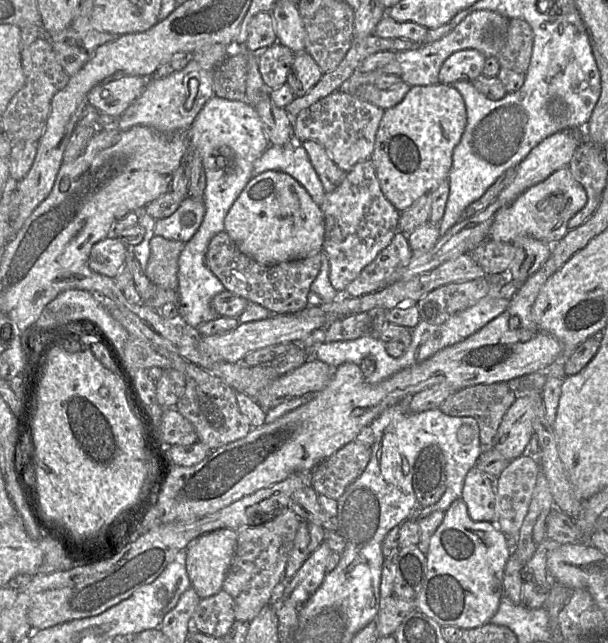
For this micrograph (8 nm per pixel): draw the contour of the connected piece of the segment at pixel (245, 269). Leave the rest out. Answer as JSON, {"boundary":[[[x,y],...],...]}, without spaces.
{"boundary":[[[224,230],[209,242],[206,264],[226,290],[268,309],[272,314],[295,314],[309,306],[308,294],[319,274],[322,253],[323,251],[307,258],[266,266],[243,254]]]}

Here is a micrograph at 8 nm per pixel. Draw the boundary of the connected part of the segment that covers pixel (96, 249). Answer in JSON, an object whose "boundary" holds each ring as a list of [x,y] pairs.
{"boundary":[[[111,234],[95,243],[90,251],[88,264],[91,270],[115,278],[125,265],[127,245]]]}

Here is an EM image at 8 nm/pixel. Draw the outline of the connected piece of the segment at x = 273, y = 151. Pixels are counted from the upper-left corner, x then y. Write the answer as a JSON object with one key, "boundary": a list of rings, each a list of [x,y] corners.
{"boundary":[[[294,142],[285,146],[270,145],[255,161],[253,175],[257,176],[269,170],[289,174],[306,189],[319,207],[322,205],[325,195],[322,182],[310,162],[308,153],[300,143]]]}

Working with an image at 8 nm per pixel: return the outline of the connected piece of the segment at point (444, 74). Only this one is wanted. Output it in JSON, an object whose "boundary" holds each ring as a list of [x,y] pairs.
{"boundary":[[[463,49],[451,54],[442,64],[438,82],[453,84],[473,81],[481,75],[486,57],[475,49]]]}

